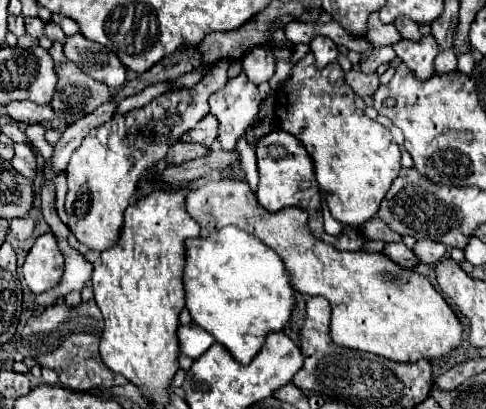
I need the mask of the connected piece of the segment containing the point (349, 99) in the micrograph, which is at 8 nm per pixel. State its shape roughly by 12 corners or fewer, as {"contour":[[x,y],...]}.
{"contour":[[312,52],[276,120],[314,160],[334,220],[374,218],[400,172],[388,128]]}

